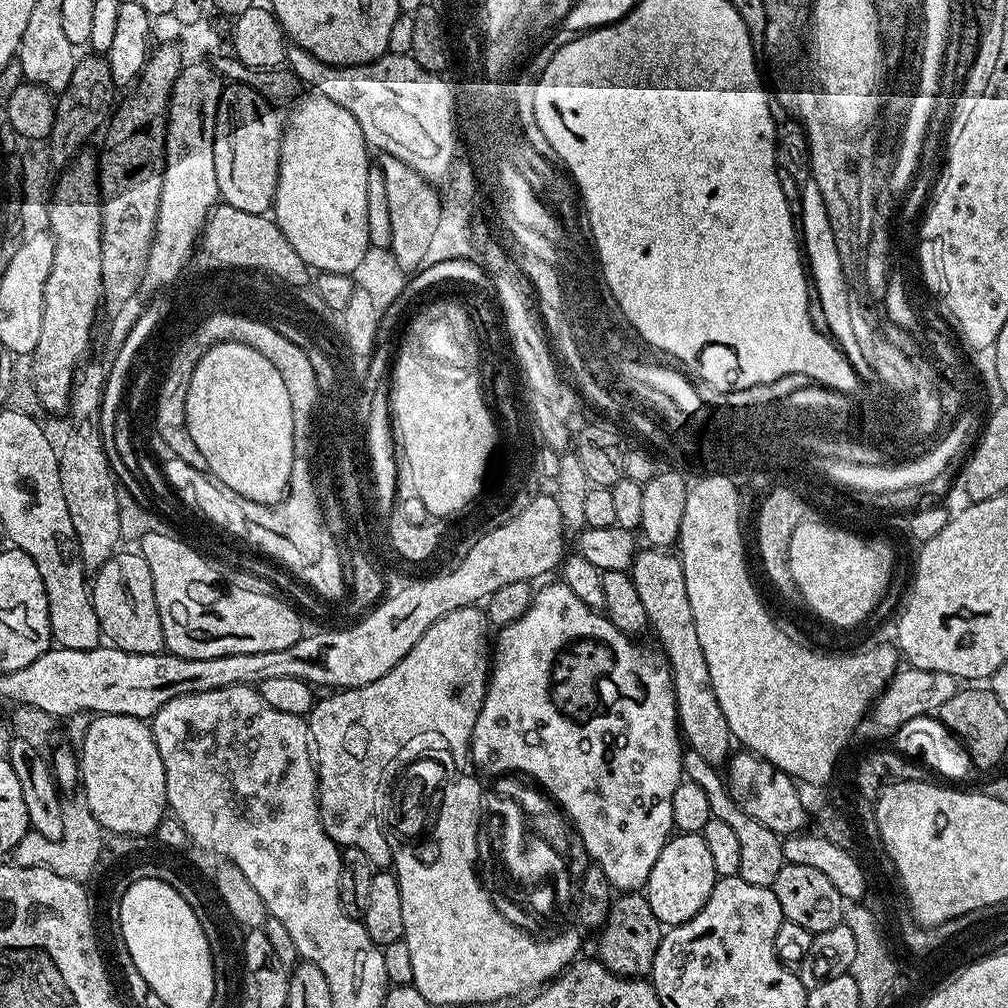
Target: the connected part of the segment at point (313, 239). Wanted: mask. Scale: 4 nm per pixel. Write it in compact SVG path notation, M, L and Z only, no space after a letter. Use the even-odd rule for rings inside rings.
M301 95L286 112L274 221L309 269L346 276L354 272L369 248L366 174L370 147L349 110L325 96L307 95Z

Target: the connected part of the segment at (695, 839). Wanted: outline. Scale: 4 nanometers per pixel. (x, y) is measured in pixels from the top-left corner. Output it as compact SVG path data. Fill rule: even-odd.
M673 835L664 845L662 854L658 854L654 870L650 870L650 878L646 885L650 910L654 910L661 925L671 926L686 922L694 918L698 910L702 910L706 898L710 898L710 890L714 890L717 879L714 861L710 858L710 850L706 850L703 835Z

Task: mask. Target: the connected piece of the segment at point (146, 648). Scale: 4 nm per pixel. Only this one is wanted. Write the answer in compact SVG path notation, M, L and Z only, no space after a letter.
M132 550L132 552L117 551L102 567L95 569L94 576L96 576L96 581L91 581L90 595L100 623L101 633L107 639L109 636L112 639L109 641L115 647L127 652L154 654L155 652L165 651L164 631L162 630L162 622L154 598L154 578L150 574L150 566L146 566L146 558L136 550Z

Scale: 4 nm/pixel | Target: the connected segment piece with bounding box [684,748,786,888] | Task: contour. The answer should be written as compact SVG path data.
M688 748L684 754L684 776L690 782L698 782L702 786L702 791L706 794L706 799L710 801L710 810L713 817L722 822L727 822L734 830L734 835L738 838L739 843L739 865L740 876L746 882L754 886L771 888L774 878L778 878L778 870L786 863L784 859L784 840L776 835L774 830L762 826L758 818L750 818L738 802L728 793L728 786L721 769L715 764L706 762L698 750Z

